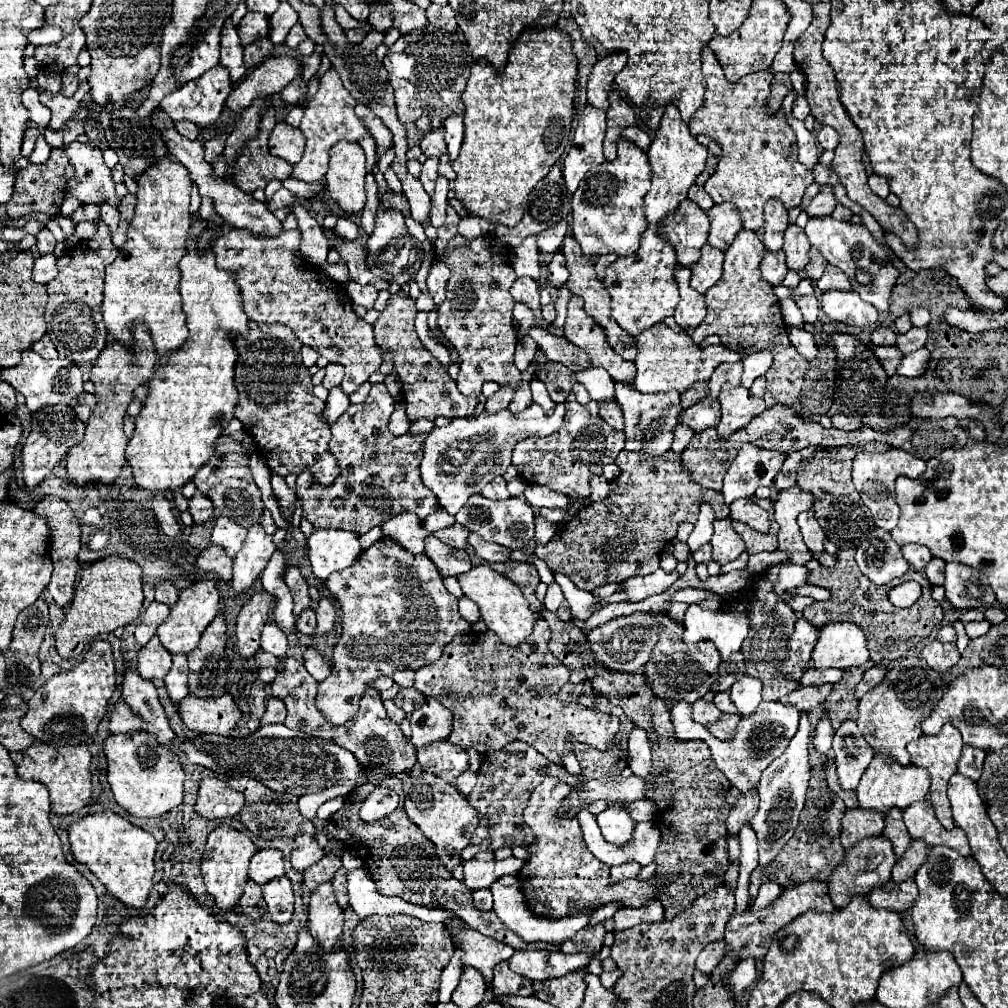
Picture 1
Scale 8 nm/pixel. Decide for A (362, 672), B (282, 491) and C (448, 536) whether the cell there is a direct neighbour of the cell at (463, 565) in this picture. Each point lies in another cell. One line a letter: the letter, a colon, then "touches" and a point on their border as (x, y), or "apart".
A: touches (433, 564)
B: apart
C: touches (447, 544)

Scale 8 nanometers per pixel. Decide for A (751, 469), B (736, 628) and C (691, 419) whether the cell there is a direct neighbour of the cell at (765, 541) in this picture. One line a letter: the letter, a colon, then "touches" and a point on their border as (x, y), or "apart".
A: apart
B: apart
C: apart

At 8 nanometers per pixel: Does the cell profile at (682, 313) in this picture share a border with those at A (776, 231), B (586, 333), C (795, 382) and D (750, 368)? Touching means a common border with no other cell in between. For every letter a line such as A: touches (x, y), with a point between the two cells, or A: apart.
A: apart
B: apart
C: touches (705, 315)
D: apart

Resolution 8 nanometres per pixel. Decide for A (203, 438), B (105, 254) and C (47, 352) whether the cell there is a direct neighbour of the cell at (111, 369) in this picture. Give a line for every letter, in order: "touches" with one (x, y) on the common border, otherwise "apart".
A: touches (124, 451)
B: touches (99, 354)
C: apart

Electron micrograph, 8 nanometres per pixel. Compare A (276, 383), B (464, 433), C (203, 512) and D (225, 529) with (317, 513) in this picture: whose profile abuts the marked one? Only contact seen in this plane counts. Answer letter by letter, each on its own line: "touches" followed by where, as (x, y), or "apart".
A: touches (335, 460)
B: touches (421, 477)
C: apart
D: apart

